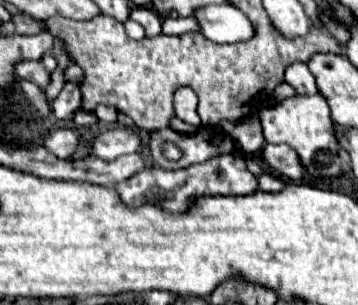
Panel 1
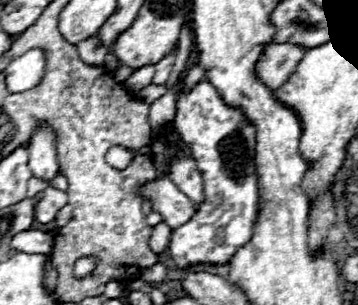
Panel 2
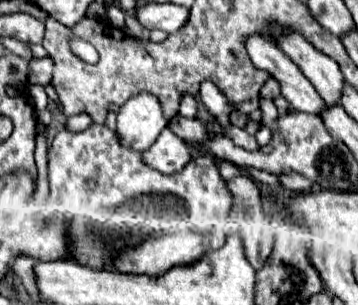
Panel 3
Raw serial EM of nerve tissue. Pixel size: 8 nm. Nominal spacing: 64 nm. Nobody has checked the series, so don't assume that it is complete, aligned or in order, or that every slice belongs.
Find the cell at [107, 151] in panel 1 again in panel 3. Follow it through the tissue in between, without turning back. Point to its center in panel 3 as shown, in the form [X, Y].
[140, 121]

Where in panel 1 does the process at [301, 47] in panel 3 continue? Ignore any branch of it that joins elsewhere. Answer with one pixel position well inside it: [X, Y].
[350, 98]

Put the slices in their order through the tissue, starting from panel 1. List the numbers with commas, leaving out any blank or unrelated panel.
1, 2, 3

